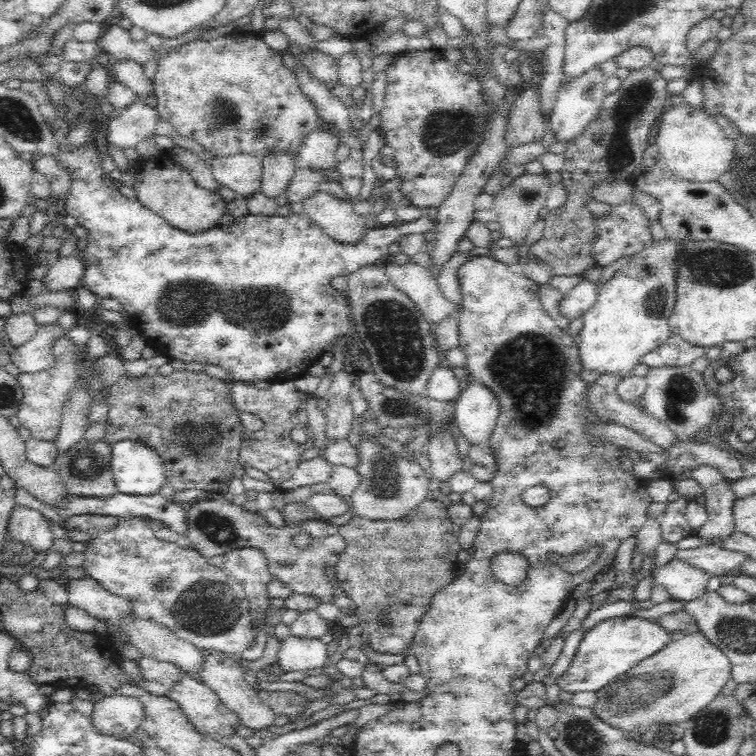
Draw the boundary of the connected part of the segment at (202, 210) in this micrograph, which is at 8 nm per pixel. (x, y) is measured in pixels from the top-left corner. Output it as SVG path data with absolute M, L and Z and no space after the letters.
M170 151L161 152L152 161L134 165L136 181L133 184L136 199L143 202L168 225L188 234L204 234L218 227L222 216L227 214L227 203L218 191L197 186L190 174L178 165Z

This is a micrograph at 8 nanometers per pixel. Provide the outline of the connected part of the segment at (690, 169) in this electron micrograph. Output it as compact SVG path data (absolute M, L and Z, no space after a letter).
M685 102L668 106L664 111L655 145L667 172L689 182L717 182L730 169L735 147L734 140L728 138L703 107L693 107Z

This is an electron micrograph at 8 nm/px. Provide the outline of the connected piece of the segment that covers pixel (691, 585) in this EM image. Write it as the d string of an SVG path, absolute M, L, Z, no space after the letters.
M673 558L662 568L658 568L653 578L655 583L666 589L670 598L690 601L705 592L709 575Z

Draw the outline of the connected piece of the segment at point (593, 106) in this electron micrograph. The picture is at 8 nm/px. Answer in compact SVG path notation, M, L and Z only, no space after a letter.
M610 59L561 81L552 112L549 114L550 129L554 131L558 140L572 142L572 138L590 124L596 113L601 110L602 101L607 95L605 91L606 79L616 76L617 69L615 61Z

